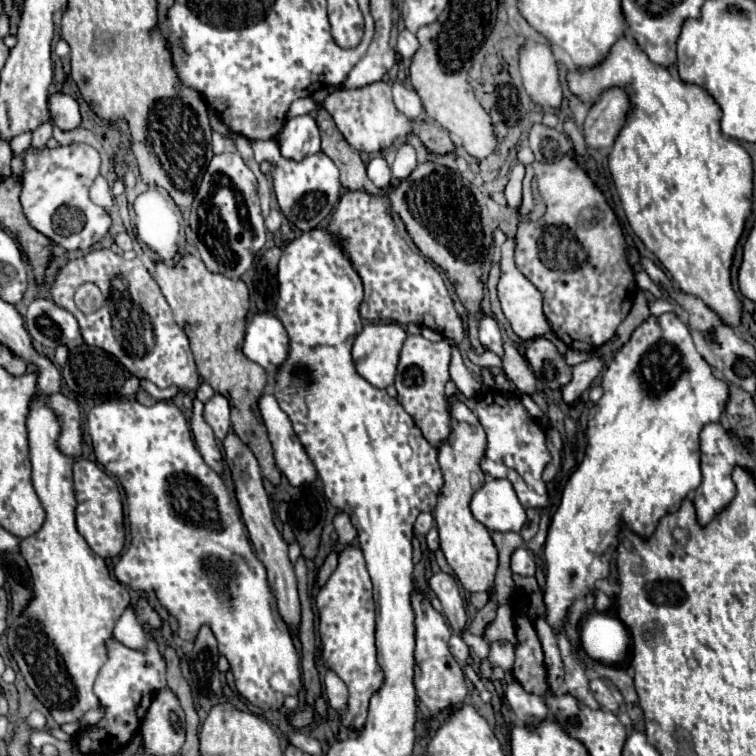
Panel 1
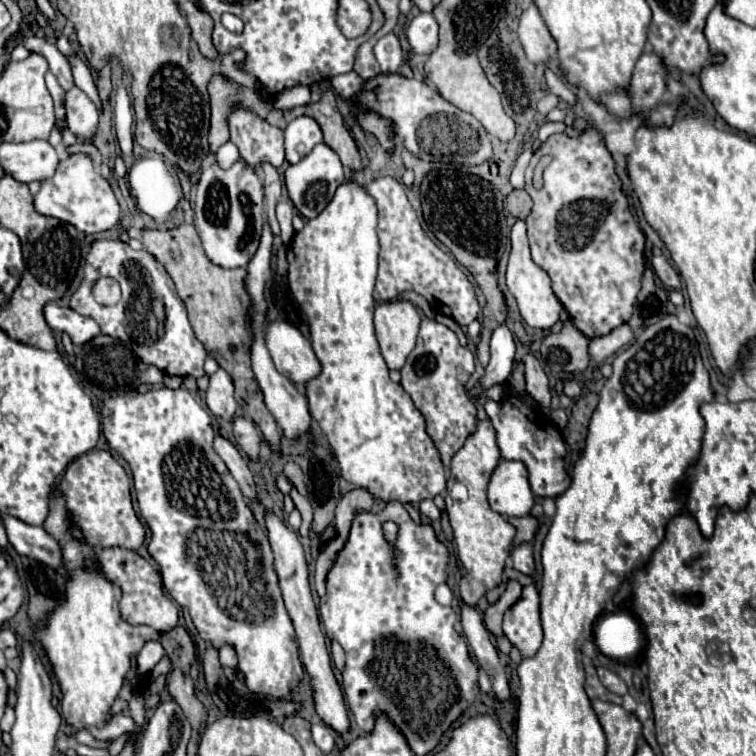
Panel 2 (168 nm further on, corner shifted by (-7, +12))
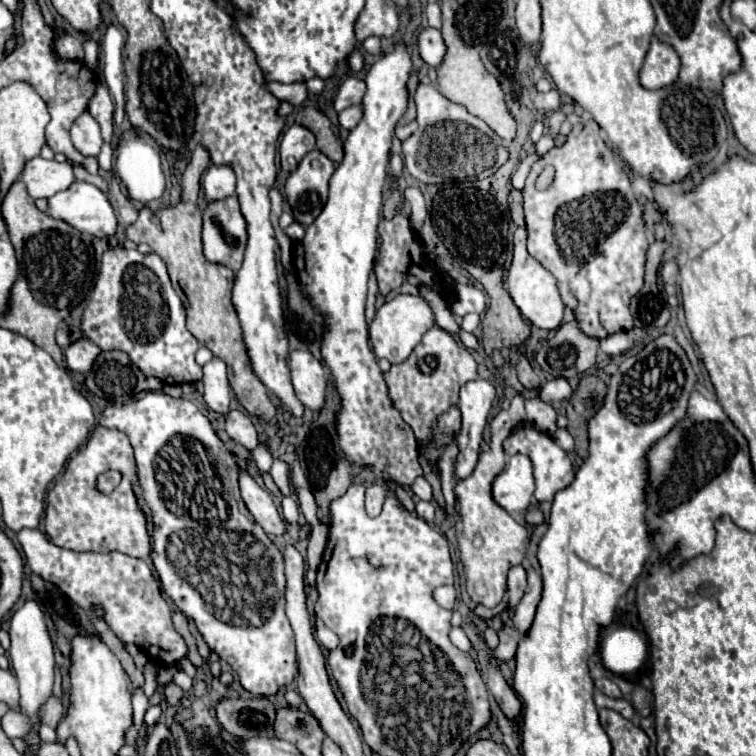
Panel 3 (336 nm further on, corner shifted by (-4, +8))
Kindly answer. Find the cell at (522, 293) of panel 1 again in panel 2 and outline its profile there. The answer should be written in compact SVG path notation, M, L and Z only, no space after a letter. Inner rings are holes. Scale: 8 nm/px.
M517 220L511 228L511 254L509 254L509 264L507 264L507 288L515 296L519 312L521 312L527 326L533 326L533 328L539 328L539 330L549 330L555 322L559 322L559 314L561 314L563 306L551 290L551 280L549 280L547 272L541 270L531 260L523 220Z

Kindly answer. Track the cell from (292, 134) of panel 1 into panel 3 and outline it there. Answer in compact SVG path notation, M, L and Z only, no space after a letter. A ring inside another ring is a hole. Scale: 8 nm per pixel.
M292 124L284 134L282 134L282 142L280 142L280 162L282 162L282 170L286 172L294 172L296 166L300 164L300 160L314 150L316 146L316 138L314 134L298 124Z

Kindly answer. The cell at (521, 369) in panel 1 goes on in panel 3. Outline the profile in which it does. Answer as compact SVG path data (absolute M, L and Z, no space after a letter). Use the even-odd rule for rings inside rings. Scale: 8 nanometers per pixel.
M530 398L526 402L526 416L526 422L532 424L536 430L544 434L554 434L558 414L549 403L542 402L538 398Z

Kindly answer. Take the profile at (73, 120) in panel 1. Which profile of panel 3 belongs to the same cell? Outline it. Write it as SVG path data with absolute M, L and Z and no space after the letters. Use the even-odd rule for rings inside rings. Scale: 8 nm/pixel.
M84 112L82 116L76 118L76 122L70 130L70 136L72 136L74 148L80 154L84 154L84 156L100 154L100 126L88 112Z

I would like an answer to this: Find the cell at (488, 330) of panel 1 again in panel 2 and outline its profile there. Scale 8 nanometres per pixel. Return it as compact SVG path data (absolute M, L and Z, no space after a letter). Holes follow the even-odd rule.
M501 324L493 330L491 336L491 360L489 366L485 368L485 378L471 388L469 396L477 396L481 390L505 382L513 370L513 360L515 360L515 338L513 332L507 328L507 324Z

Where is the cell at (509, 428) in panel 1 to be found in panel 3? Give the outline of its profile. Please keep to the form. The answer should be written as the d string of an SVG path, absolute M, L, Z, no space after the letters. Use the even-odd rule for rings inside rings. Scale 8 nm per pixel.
M528 424L522 426L522 428L518 428L518 430L514 430L514 432L504 440L504 450L506 450L510 456L516 454L516 450L524 452L526 456L530 456L532 466L534 466L534 478L536 478L536 492L534 492L534 496L536 496L538 502L544 502L544 500L552 502L554 494L556 494L558 490L566 488L566 486L574 480L574 466L572 466L568 454L566 454L560 446L556 446L556 442L554 442L548 434L536 432L536 430L534 430L532 426L528 426Z

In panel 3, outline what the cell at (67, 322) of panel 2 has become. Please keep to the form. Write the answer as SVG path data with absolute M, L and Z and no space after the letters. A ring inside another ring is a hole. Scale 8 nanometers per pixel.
M88 338L74 342L68 350L64 350L68 370L80 372L80 374L88 374L92 370L92 364L98 354L100 354L100 348L96 344L92 344Z

